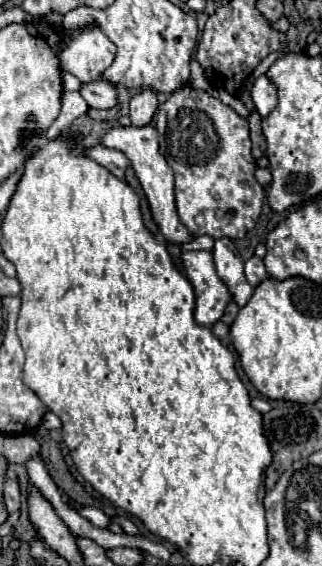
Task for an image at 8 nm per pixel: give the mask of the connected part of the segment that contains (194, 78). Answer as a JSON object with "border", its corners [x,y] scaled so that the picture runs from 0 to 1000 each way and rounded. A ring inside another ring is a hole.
{"border":[[[599,102],[593,106],[593,138],[587,138],[587,152],[593,155],[618,155],[618,159],[643,159],[643,141],[637,141],[637,131],[630,131],[630,120],[624,113]]]}

